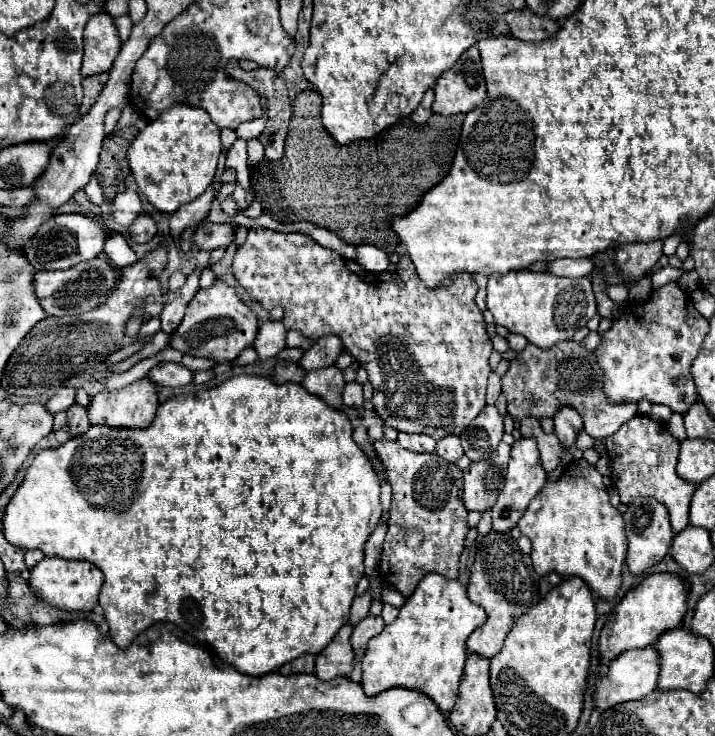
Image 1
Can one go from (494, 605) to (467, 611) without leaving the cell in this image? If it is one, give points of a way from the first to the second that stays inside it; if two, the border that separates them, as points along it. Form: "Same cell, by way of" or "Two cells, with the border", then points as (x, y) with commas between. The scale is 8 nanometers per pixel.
Two cells, with the border (466, 583), (468, 598), (484, 608), (487, 614), (485, 622), (468, 636), (466, 640), (468, 652)

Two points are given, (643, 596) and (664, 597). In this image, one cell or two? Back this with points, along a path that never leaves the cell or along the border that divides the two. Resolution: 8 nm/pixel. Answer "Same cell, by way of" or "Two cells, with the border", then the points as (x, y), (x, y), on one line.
Same cell, by way of (662, 602)

